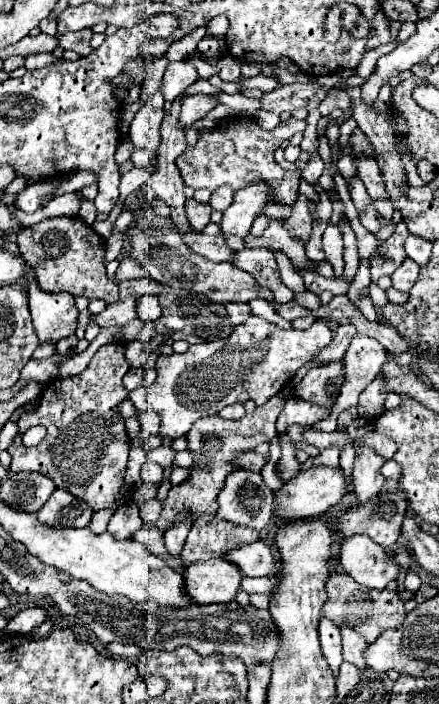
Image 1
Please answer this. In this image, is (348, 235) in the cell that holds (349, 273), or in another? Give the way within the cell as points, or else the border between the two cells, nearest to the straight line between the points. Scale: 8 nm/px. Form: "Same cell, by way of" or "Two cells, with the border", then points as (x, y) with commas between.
Same cell, by way of (350, 271)

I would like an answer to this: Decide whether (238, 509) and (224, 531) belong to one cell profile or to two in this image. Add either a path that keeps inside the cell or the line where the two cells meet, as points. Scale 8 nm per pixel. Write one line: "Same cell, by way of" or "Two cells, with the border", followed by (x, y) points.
Two cells, with the border (216, 515), (219, 518), (224, 518), (227, 522), (232, 522), (234, 525), (248, 526), (250, 529), (256, 530), (257, 532), (261, 533)

